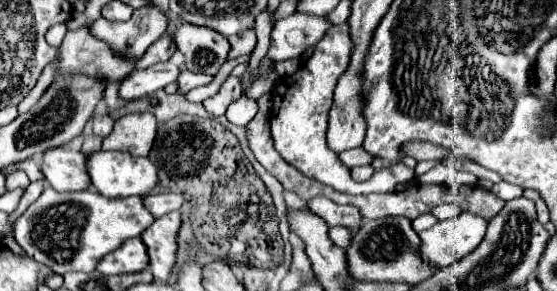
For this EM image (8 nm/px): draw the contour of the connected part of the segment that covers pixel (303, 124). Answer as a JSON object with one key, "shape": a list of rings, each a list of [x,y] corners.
{"shape":[[[333,25],[329,33],[315,45],[311,59],[307,59],[301,71],[281,79],[273,91],[271,107],[271,137],[275,149],[291,161],[305,176],[311,177],[336,191],[350,195],[361,193],[391,193],[398,183],[406,183],[415,177],[414,169],[398,163],[373,174],[366,182],[356,182],[351,178],[349,167],[341,163],[339,155],[327,145],[327,121],[333,103],[333,89],[341,73],[347,69],[351,55],[351,35],[349,25]]]}

